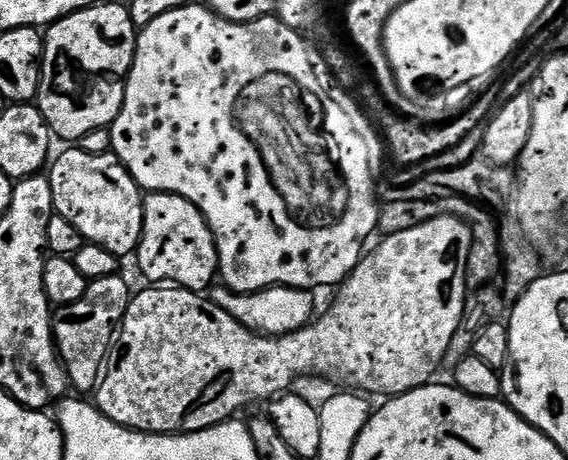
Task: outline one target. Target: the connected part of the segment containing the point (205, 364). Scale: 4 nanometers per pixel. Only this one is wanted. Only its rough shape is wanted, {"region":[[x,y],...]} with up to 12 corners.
{"region":[[473,235],[386,236],[286,336],[145,286],[97,409],[184,434],[300,376],[378,392],[442,371]]}

